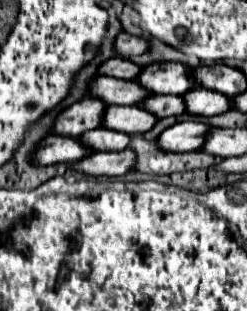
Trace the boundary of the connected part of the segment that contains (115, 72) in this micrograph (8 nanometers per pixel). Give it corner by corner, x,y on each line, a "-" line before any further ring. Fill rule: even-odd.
116,57
116,59
108,59
102,67
100,67
100,75
110,75
110,77
118,77
118,79
126,79
126,81
132,81
140,75
142,67
128,61
128,59
122,59
122,57

